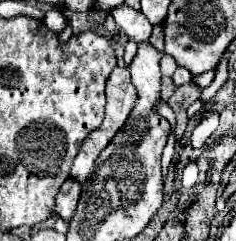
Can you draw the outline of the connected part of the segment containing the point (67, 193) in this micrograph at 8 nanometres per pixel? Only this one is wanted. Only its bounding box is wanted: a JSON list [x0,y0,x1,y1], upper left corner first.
[54,178,80,220]

